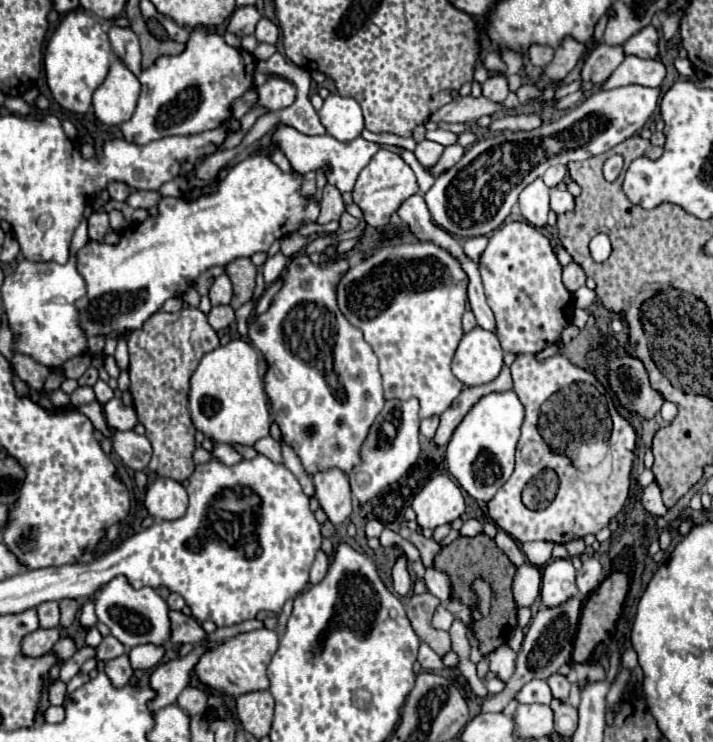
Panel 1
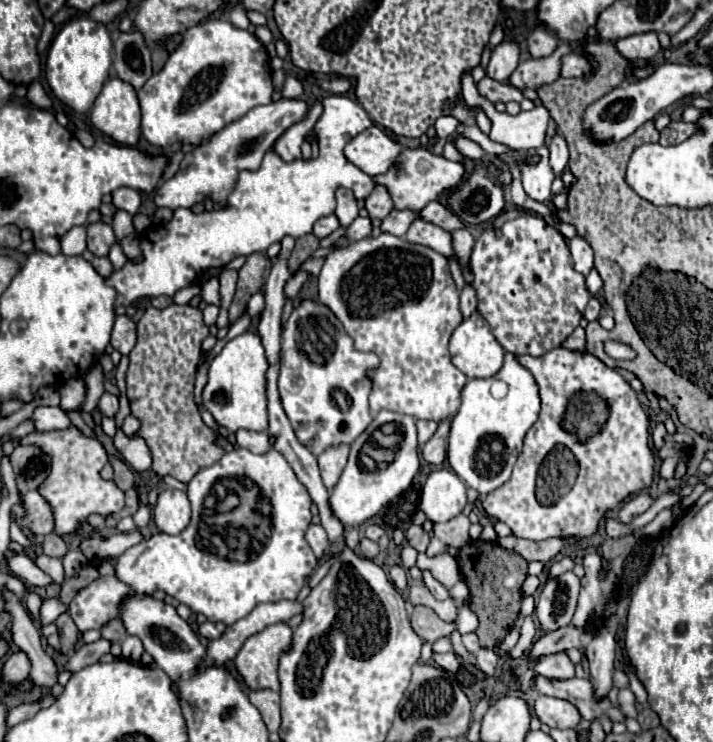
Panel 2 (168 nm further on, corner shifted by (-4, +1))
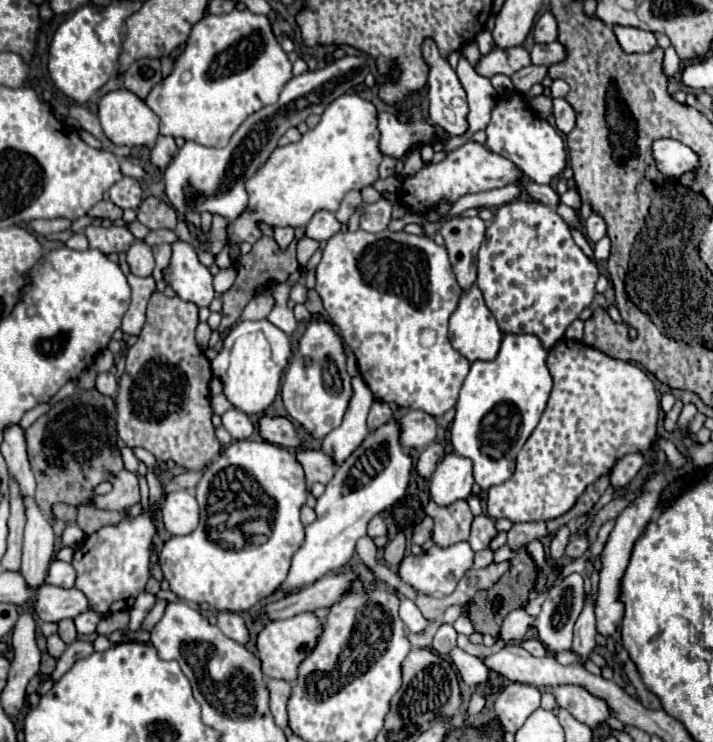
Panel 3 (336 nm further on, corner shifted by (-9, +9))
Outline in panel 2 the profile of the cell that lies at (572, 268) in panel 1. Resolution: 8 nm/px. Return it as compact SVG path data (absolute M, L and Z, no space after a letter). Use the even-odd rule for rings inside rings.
M574 237L570 239L570 253L574 259L574 269L586 277L592 269L592 259L594 259L590 245L582 237Z

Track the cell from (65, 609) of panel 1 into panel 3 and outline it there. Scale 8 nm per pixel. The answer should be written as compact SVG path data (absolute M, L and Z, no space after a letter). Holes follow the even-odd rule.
M63 619L63 621L59 623L59 631L57 631L57 635L65 641L65 645L71 645L71 643L75 641L75 637L77 637L77 631L75 631L73 621L71 621L71 619Z

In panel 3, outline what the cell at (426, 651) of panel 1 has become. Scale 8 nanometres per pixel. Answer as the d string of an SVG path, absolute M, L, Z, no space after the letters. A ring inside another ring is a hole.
M455 647L449 655L451 655L451 659L453 659L453 663L455 663L461 679L465 681L465 685L477 687L477 685L481 685L481 683L487 681L489 669L477 657L461 651L459 647Z

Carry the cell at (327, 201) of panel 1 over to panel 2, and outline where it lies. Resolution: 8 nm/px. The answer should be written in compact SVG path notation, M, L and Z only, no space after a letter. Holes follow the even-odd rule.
M332 213L332 215L328 215L328 217L322 217L322 219L318 219L316 223L314 223L314 235L318 237L318 239L322 239L322 237L326 237L326 235L330 235L334 229L338 229L340 225L338 225L338 219L336 219L336 215Z

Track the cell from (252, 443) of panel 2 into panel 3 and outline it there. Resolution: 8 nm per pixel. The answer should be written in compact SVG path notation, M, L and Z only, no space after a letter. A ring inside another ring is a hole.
M231 409L231 411L223 413L221 421L223 421L223 427L229 431L229 435L233 439L249 439L255 431L249 417L245 413L239 413L237 409Z

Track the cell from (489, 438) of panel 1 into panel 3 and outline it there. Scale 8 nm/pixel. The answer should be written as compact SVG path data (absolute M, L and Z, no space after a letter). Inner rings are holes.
M531 333L503 335L493 361L475 361L459 391L459 407L451 427L454 451L473 461L475 483L481 489L505 483L515 471L515 457L545 411L553 381L547 371L547 349Z

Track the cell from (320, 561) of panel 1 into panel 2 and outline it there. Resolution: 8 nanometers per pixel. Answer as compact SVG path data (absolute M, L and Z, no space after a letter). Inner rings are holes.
M310 525L308 531L306 531L306 539L308 539L314 555L316 555L318 559L322 559L322 557L326 555L328 547L330 547L330 541L328 541L326 531L322 529L322 525Z

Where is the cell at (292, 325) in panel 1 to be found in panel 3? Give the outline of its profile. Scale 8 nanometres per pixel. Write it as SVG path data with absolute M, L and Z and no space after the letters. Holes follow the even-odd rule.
M313 317L313 321L309 321L299 341L293 361L283 377L281 399L289 417L299 421L301 427L315 439L323 439L331 429L341 425L351 399L351 377L345 369L343 341L321 317Z

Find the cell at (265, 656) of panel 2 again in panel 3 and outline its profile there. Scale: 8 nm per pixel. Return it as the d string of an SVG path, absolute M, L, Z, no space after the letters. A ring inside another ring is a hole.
M299 613L289 619L277 619L263 627L257 637L257 653L263 663L263 673L273 679L295 681L297 667L307 659L307 653L315 649L315 641L323 631L323 623L315 617L315 613Z

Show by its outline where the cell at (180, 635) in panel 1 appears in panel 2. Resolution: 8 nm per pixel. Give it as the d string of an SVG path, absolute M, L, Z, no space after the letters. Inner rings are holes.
M206 621L206 623L202 623L198 627L198 633L204 639L218 639L224 633L224 629L226 629L226 625L222 625L222 623L210 623L210 621Z

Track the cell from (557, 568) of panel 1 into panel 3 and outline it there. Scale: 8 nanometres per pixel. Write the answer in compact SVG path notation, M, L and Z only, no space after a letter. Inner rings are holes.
M573 573L549 591L541 613L535 619L539 641L549 653L571 649L573 625L583 609L583 577Z

